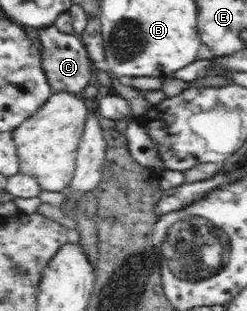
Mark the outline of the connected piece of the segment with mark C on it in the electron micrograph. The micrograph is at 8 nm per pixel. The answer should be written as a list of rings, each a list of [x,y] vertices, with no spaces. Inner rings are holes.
[[[55,26],[36,30],[36,42],[38,42],[39,56],[42,70],[46,74],[46,82],[52,93],[68,93],[84,97],[86,91],[91,89],[89,85],[94,79],[93,62],[89,59],[80,36],[66,35]]]

